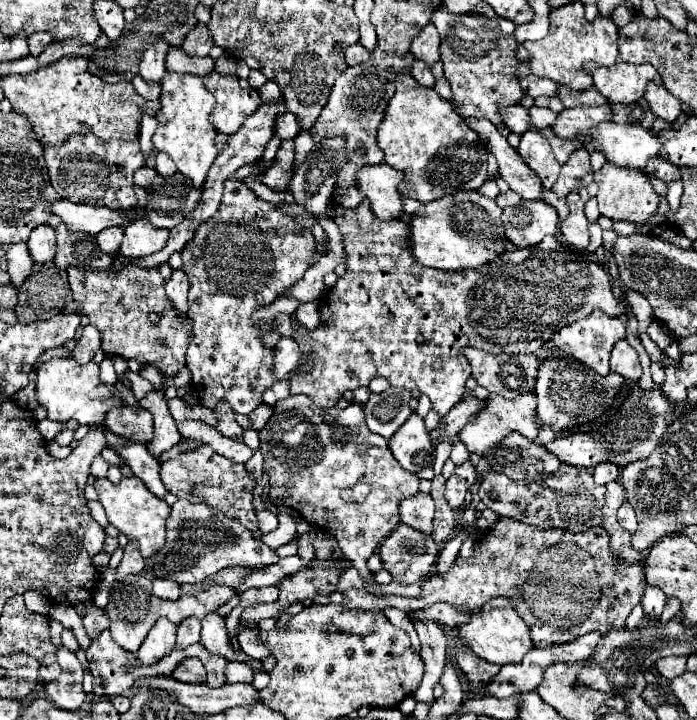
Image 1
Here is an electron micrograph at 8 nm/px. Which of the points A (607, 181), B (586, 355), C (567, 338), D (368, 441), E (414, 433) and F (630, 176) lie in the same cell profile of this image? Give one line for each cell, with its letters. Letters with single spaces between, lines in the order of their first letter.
A F
B C
D
E

